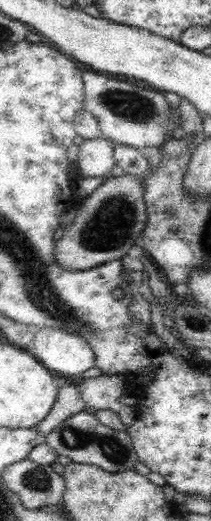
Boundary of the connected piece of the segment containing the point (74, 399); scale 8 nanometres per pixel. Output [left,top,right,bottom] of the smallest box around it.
[35,383,84,437]

